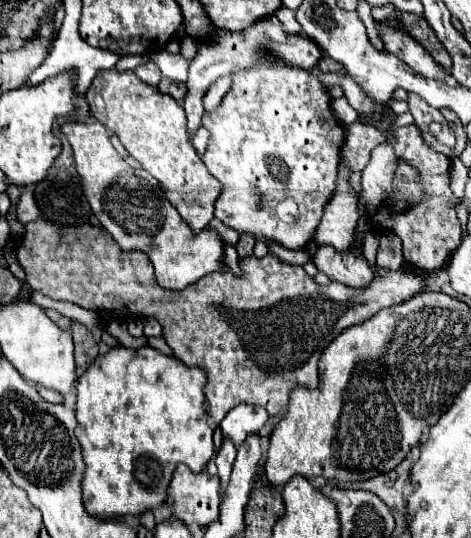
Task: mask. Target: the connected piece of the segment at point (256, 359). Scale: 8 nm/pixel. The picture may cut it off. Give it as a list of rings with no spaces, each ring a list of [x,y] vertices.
[[[43,218],[25,224],[25,234],[19,242],[17,258],[27,274],[25,280],[31,284],[31,288],[55,300],[75,302],[77,306],[95,312],[107,311],[121,320],[122,312],[125,310],[129,314],[155,318],[163,328],[163,338],[171,346],[173,356],[187,366],[201,366],[207,372],[207,423],[213,429],[231,408],[239,404],[263,406],[271,416],[283,416],[287,412],[289,394],[293,388],[303,386],[307,390],[315,390],[317,362],[323,350],[347,326],[355,326],[359,322],[369,320],[381,308],[389,308],[409,300],[415,292],[419,292],[423,280],[421,274],[405,270],[377,276],[375,284],[367,288],[351,288],[335,280],[321,286],[303,270],[303,266],[285,264],[273,252],[269,252],[265,258],[255,258],[253,254],[243,258],[241,276],[233,274],[231,270],[211,272],[199,278],[195,284],[191,284],[191,288],[171,292],[157,284],[153,264],[145,252],[123,252],[107,232],[95,226],[85,224],[85,228],[69,228],[67,232],[59,232],[59,228],[51,228],[51,224],[47,224]]]

